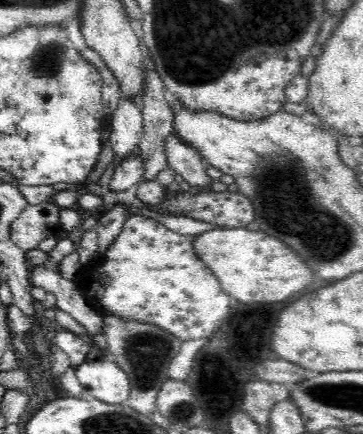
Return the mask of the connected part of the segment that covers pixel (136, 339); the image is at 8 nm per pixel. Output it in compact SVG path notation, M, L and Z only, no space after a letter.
M104 315L104 337L111 352L117 357L116 364L127 374L130 380L130 396L122 404L134 408L143 416L151 417L156 405L156 398L165 380L169 380L169 366L173 358L179 354L182 342L169 332L155 325L139 323L139 321L125 321L117 316Z

